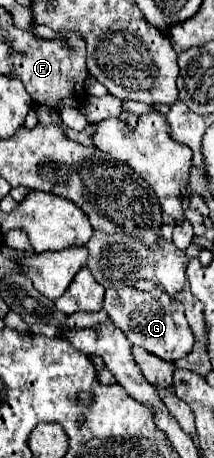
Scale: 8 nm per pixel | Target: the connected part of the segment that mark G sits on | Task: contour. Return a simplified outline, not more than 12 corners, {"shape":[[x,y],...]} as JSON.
{"shape":[[110,288],[104,310],[166,362],[196,342],[184,306],[160,288]]}

